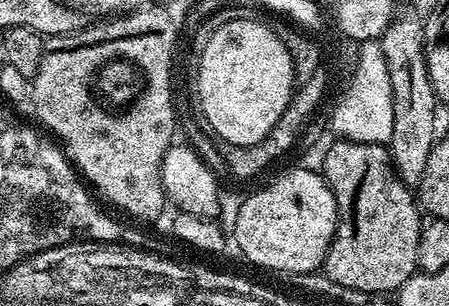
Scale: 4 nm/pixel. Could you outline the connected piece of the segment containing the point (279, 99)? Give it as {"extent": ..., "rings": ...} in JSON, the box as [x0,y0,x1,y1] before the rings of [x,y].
{"extent":[194,18,297,145],"rings":[[[259,18],[230,20],[222,25],[202,49],[200,68],[194,84],[194,95],[198,100],[198,111],[205,115],[213,126],[212,135],[225,139],[234,145],[254,145],[274,129],[278,117],[292,100],[292,92],[297,86],[295,63],[286,45],[275,30],[260,23]]]}

